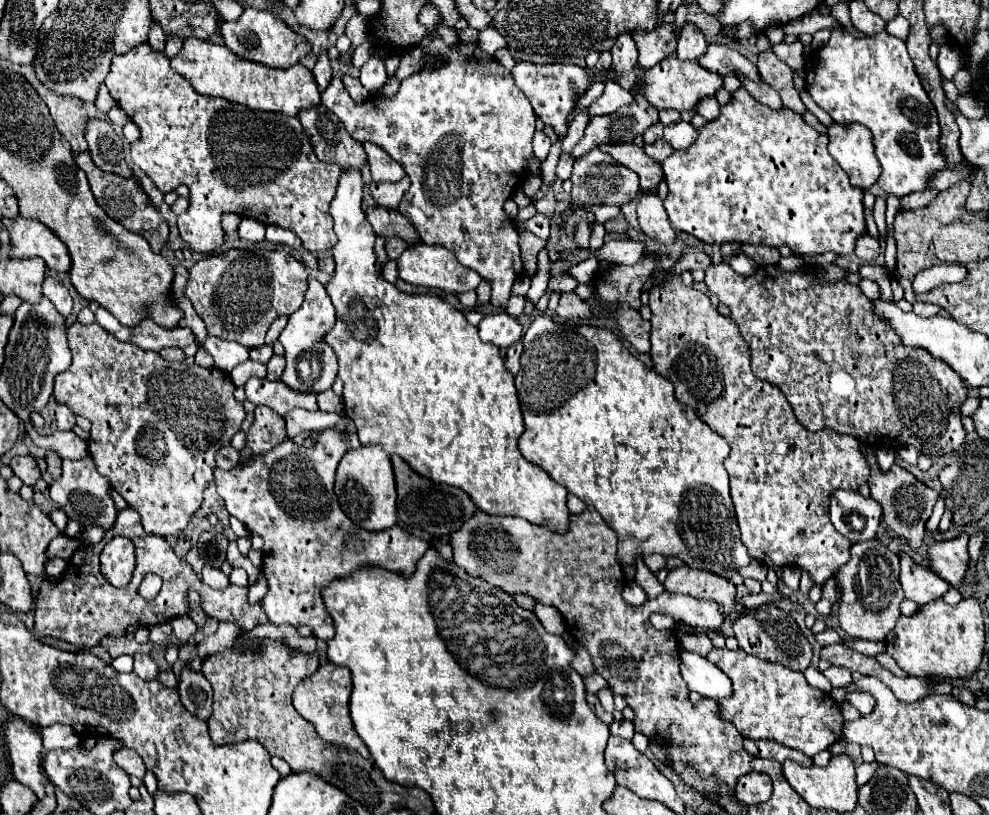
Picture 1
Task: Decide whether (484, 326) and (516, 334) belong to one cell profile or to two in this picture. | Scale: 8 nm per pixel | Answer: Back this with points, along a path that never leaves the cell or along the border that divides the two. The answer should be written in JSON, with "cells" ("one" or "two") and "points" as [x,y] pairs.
{"cells":"one","points":[[503,318],[516,331]]}

